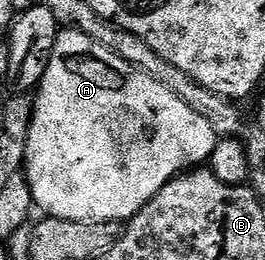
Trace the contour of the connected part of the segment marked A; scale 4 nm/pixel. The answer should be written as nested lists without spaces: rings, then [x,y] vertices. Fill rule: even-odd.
[[[66,27],[58,34],[56,47],[52,47],[52,59],[42,76],[42,84],[36,90],[34,118],[28,135],[24,172],[26,180],[30,183],[34,204],[39,210],[43,209],[41,211],[43,214],[60,219],[72,219],[73,221],[117,221],[125,223],[131,217],[135,217],[173,177],[209,162],[214,145],[218,140],[220,140],[219,134],[214,133],[212,127],[208,127],[208,119],[196,115],[196,111],[192,111],[192,107],[188,107],[188,103],[184,103],[176,95],[172,95],[172,91],[168,91],[168,87],[156,83],[156,79],[152,79],[132,63],[120,59],[120,55],[116,55],[108,47],[96,43],[96,39],[81,33],[79,29]]]

